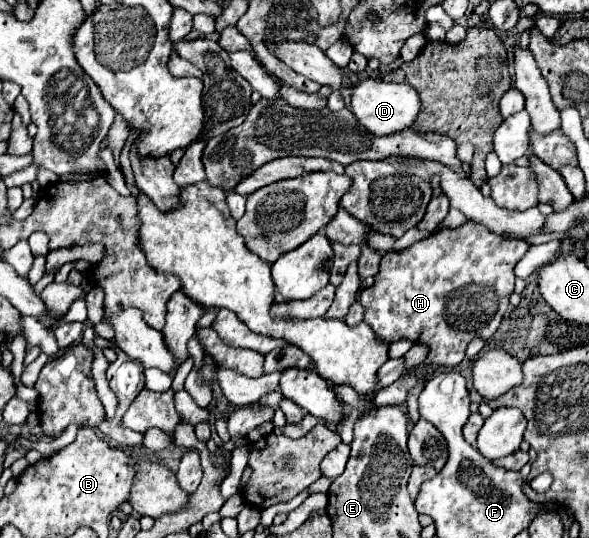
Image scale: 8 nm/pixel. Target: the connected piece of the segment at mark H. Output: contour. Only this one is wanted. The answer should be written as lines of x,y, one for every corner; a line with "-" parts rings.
466,222
454,230
438,230
432,236
412,244
402,252
386,252
380,262
380,272
372,288
362,290
360,304
364,306
364,322
374,334
386,342
410,340
426,344
430,354
424,364
456,366
464,360
464,350
470,340
488,340
500,326
508,298
514,290
514,266
528,252
526,240
504,240
476,222

